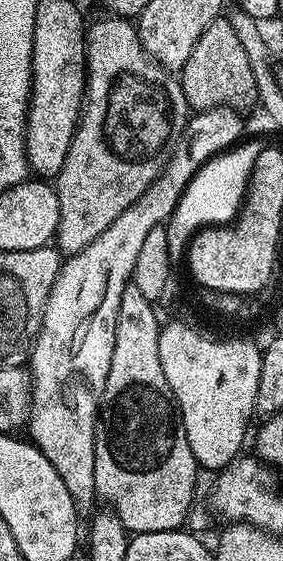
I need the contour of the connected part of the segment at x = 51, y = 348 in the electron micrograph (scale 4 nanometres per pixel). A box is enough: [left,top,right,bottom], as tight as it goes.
[30,105,244,518]

